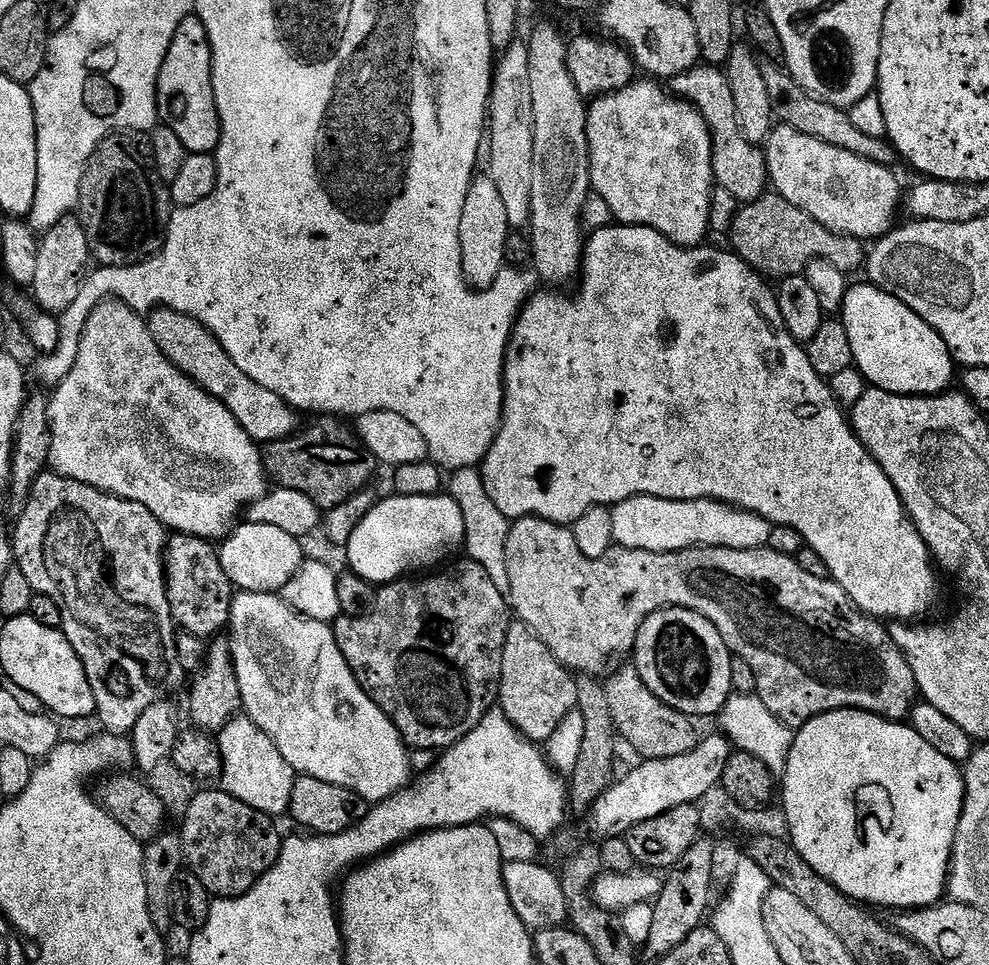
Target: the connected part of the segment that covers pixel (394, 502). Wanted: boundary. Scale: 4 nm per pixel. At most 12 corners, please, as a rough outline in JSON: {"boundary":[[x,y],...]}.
{"boundary":[[389,496],[350,534],[383,586],[463,549],[452,496]]}

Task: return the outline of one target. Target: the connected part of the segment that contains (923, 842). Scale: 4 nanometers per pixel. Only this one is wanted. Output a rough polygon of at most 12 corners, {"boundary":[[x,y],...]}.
{"boundary":[[857,708],[795,733],[790,843],[864,906],[946,892],[957,761]]}

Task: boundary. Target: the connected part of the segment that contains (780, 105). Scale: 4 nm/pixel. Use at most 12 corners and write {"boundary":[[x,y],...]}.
{"boundary":[[760,60],[773,117],[858,158],[897,163],[887,139],[851,111],[808,92],[777,61]]}

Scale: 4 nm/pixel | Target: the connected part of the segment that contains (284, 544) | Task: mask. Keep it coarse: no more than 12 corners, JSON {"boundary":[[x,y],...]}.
{"boundary":[[239,523],[219,547],[233,587],[283,591],[306,559],[299,537]]}

